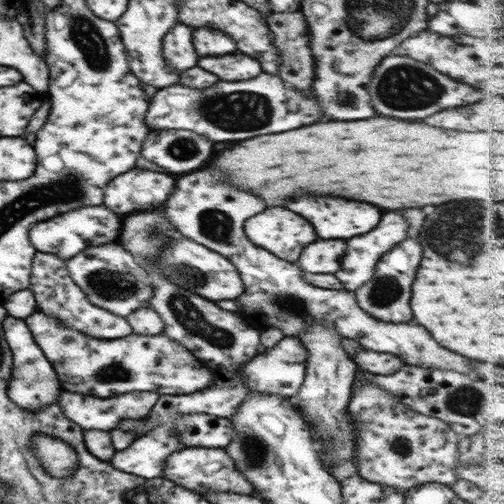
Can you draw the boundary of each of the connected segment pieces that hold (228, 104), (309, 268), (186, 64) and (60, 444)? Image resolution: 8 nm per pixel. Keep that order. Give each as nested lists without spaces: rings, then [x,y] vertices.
[[[266,72],[238,82],[219,81],[206,89],[192,89],[180,84],[157,89],[144,115],[150,129],[192,131],[212,142],[246,140],[262,134],[286,132],[314,124],[320,118],[322,110],[312,89],[306,94],[298,94],[280,77]]]
[[[318,240],[302,250],[298,266],[305,272],[336,272],[346,252],[344,240]]]
[[[180,22],[163,38],[163,57],[176,70],[185,71],[197,64],[198,56],[192,42],[193,29],[192,26]]]
[[[39,434],[31,442],[31,450],[35,451],[44,470],[54,478],[70,478],[79,466],[76,450],[61,438]]]

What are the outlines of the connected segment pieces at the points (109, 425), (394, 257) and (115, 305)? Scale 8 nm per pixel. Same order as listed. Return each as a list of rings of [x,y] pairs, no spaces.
[[[62,390],[58,401],[63,413],[80,428],[108,432],[108,430],[116,428],[122,420],[134,420],[134,418],[148,416],[152,406],[156,404],[156,400],[158,400],[158,394],[154,394],[154,392],[142,392],[142,394],[130,392],[130,394],[114,396],[114,398],[84,398],[82,394]]]
[[[406,208],[406,210],[398,210],[398,212],[404,214],[404,218],[406,218],[406,222],[410,226],[406,242],[402,242],[400,246],[394,246],[394,250],[384,254],[376,263],[372,278],[369,278],[368,282],[365,282],[355,291],[356,304],[360,306],[360,309],[364,310],[372,318],[388,322],[388,324],[392,324],[392,322],[398,324],[398,322],[412,320],[410,286],[414,282],[414,274],[418,270],[418,264],[422,260],[422,246],[418,244],[418,230],[424,224],[424,212],[416,210],[416,208]]]
[[[118,242],[89,246],[66,263],[70,278],[84,290],[88,301],[100,309],[126,319],[134,310],[150,306],[154,288],[149,272]]]

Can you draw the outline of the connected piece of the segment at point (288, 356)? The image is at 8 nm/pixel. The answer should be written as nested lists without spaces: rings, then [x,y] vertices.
[[[284,337],[274,348],[268,349],[266,354],[260,354],[254,360],[250,360],[241,368],[242,378],[248,384],[248,388],[256,392],[295,398],[297,390],[304,382],[307,369],[308,352],[302,345],[303,342],[298,337]]]

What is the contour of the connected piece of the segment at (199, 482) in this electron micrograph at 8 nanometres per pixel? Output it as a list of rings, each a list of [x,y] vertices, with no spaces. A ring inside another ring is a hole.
[[[182,448],[170,458],[166,458],[164,466],[164,478],[176,482],[178,486],[184,486],[188,490],[194,490],[198,494],[208,492],[234,492],[234,494],[253,494],[252,484],[246,482],[246,478],[236,470],[232,458],[220,450],[220,448]]]

